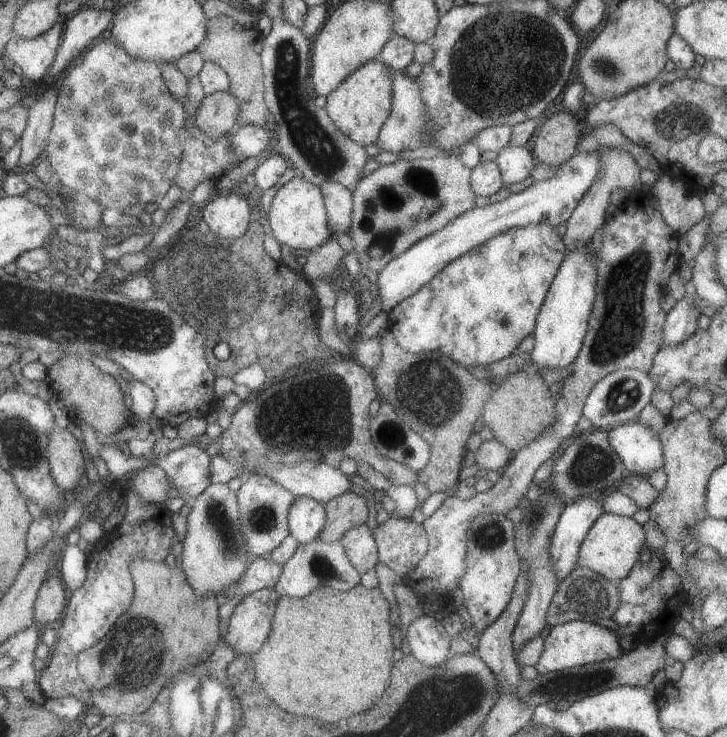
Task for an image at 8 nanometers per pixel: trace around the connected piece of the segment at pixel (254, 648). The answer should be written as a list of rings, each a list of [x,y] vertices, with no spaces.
[[[269,587],[254,590],[234,608],[221,638],[237,655],[254,655],[267,640],[278,596]]]

